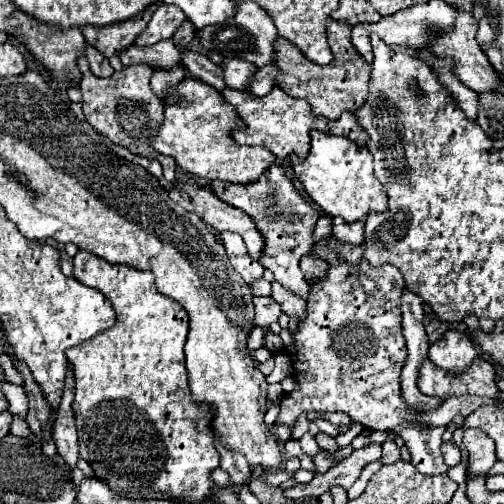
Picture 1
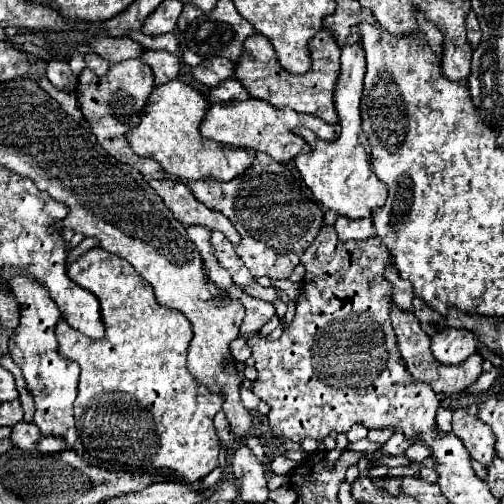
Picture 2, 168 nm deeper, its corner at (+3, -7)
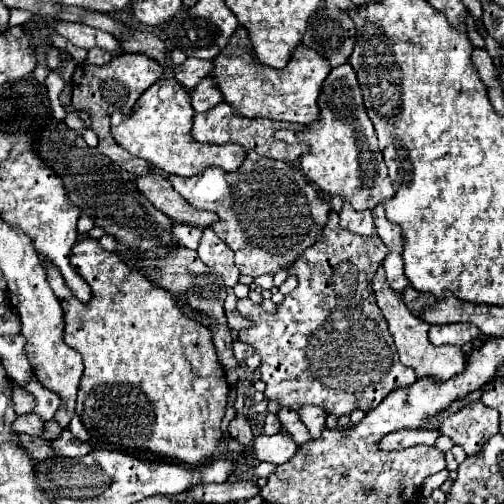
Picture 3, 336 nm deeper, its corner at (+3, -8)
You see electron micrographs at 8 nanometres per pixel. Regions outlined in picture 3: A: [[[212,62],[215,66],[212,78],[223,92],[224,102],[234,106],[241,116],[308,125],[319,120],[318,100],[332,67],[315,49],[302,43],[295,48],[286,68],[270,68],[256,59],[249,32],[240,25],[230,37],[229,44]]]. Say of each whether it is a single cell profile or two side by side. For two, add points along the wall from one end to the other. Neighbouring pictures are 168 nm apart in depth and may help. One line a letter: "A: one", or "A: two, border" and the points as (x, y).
A: one

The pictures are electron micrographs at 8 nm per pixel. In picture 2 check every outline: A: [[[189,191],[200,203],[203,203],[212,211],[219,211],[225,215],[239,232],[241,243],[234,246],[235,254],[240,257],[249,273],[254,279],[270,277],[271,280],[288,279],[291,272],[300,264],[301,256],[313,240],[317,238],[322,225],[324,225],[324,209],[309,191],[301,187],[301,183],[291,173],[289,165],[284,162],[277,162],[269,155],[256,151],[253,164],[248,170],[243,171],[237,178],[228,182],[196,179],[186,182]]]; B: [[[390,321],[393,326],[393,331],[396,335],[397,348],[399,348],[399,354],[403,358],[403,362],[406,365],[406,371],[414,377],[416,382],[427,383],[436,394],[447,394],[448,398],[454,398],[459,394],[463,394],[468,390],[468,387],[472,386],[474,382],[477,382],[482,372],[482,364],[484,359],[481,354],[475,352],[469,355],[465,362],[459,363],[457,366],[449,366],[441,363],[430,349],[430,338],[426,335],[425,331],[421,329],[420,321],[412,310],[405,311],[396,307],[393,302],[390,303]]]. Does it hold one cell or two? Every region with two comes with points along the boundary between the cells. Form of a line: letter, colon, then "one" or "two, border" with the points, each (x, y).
A: one
B: one

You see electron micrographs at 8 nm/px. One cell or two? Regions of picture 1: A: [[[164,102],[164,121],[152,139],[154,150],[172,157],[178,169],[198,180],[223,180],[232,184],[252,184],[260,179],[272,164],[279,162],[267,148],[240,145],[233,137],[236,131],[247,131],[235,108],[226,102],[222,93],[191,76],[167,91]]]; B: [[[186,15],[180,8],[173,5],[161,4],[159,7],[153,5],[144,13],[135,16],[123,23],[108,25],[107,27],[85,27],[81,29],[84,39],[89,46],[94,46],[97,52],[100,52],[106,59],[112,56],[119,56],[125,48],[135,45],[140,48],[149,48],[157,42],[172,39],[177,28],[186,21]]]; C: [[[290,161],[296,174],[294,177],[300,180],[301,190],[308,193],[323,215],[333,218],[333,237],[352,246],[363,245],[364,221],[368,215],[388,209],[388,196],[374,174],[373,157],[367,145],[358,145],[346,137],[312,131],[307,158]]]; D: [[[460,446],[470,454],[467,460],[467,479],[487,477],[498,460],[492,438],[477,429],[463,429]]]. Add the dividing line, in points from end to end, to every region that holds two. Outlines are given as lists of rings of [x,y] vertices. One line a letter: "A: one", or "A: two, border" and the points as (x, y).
A: one
B: two, border (157, 7), (151, 14), (145, 28), (132, 42), (133, 44)
C: two, border (333, 219), (339, 216), (348, 223), (363, 221)
D: one

